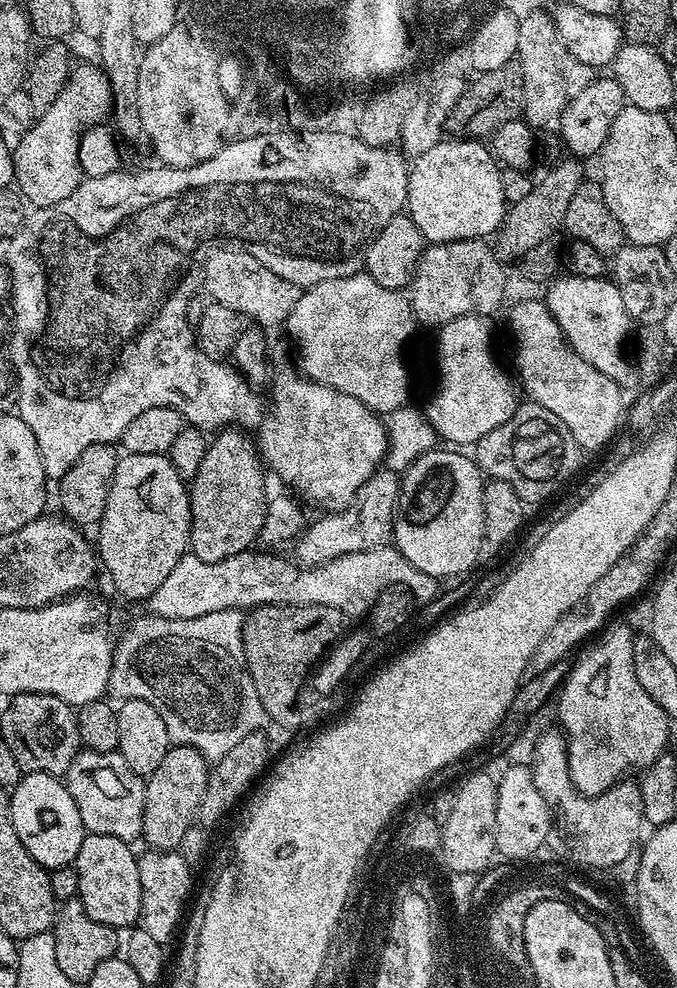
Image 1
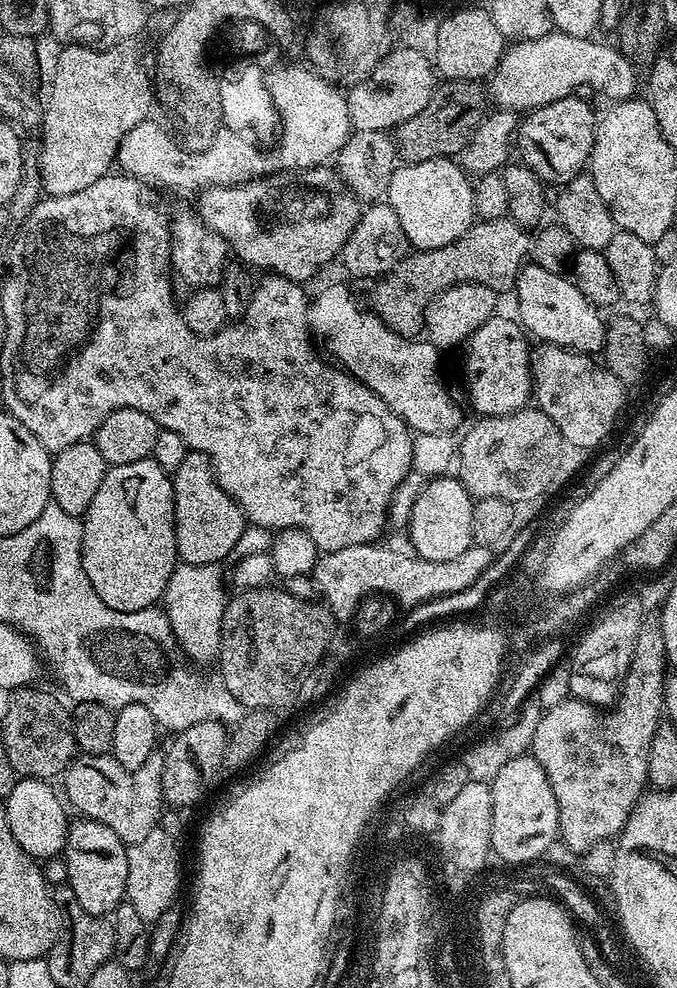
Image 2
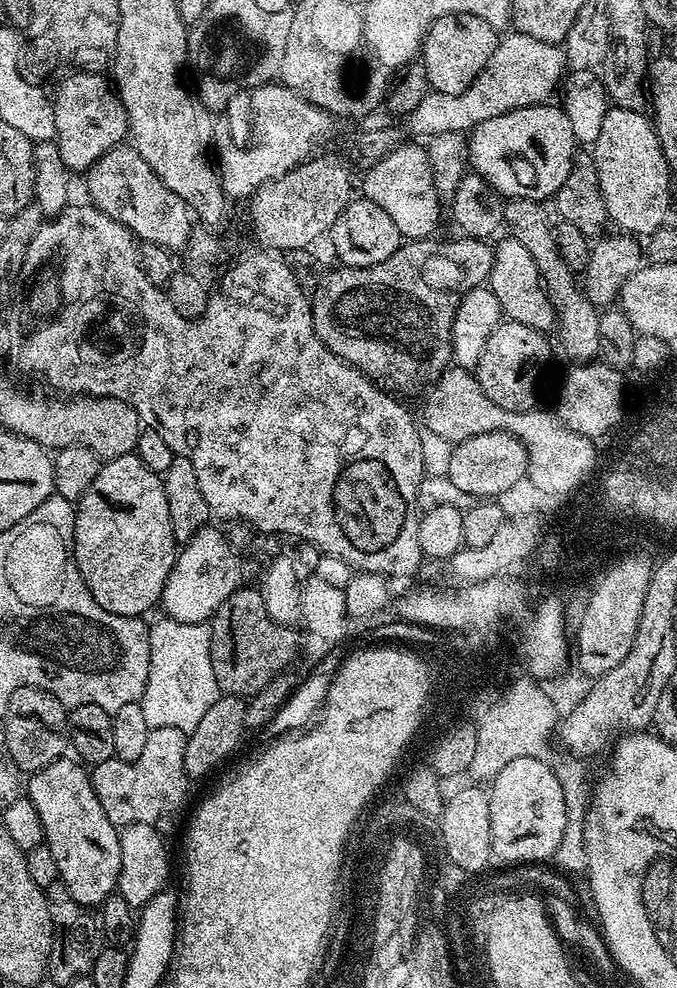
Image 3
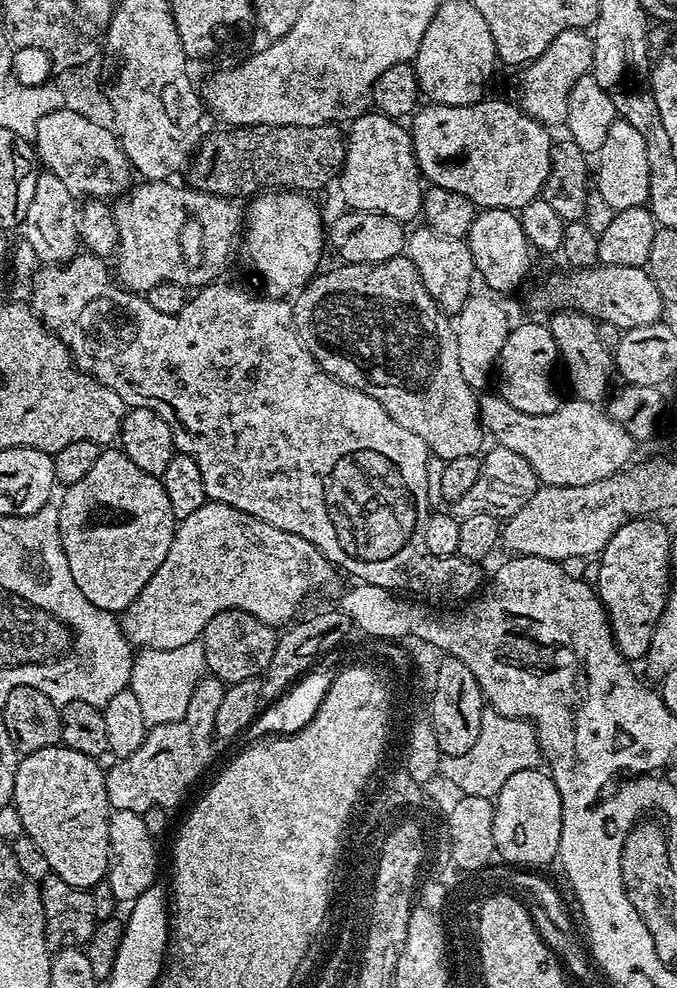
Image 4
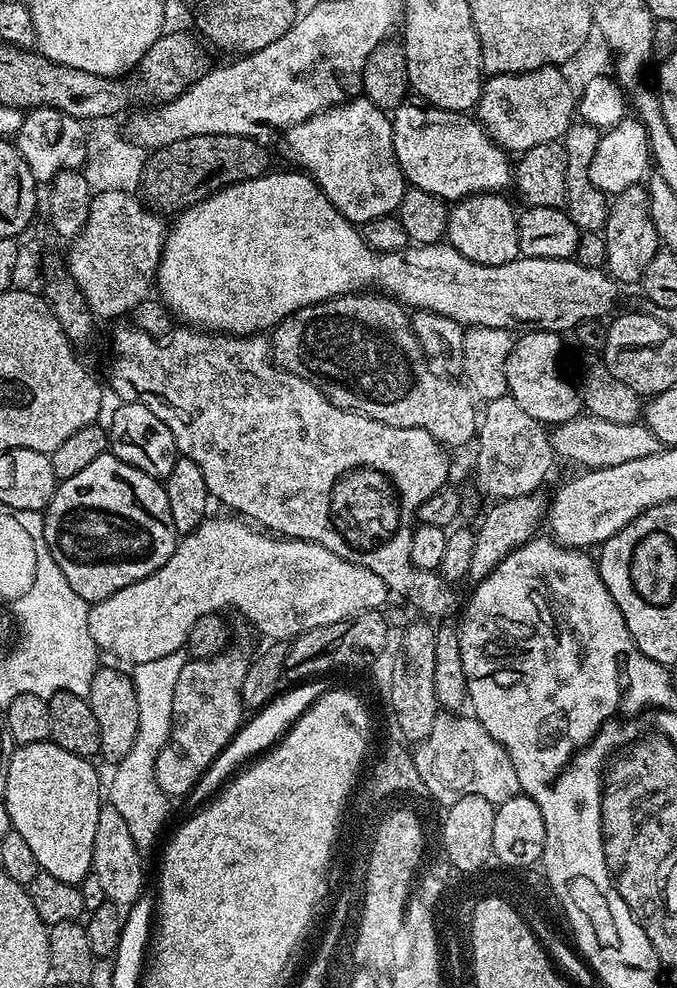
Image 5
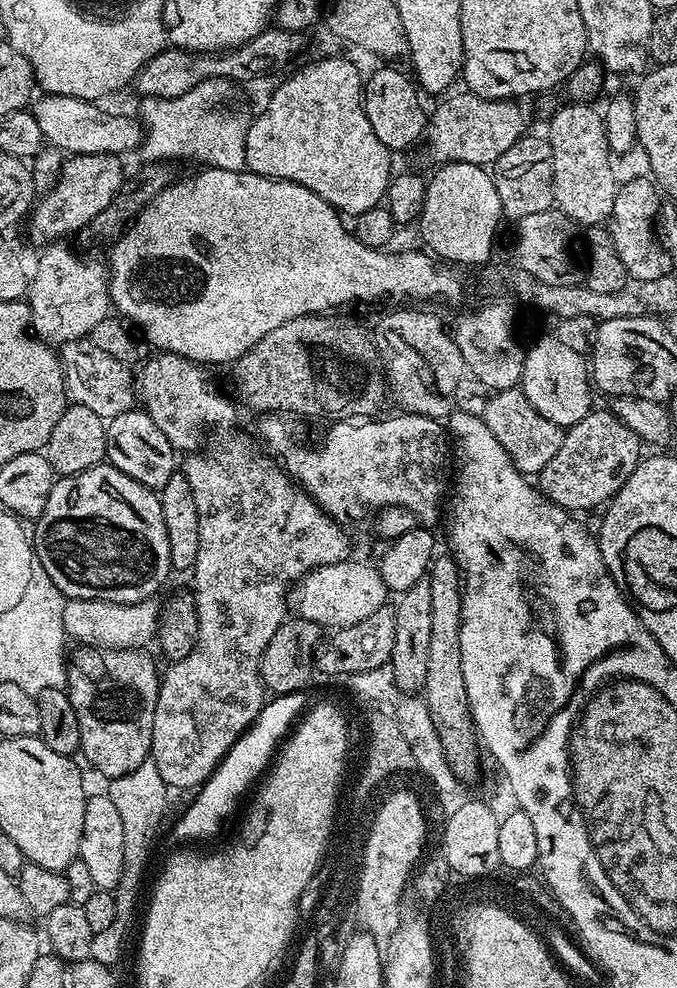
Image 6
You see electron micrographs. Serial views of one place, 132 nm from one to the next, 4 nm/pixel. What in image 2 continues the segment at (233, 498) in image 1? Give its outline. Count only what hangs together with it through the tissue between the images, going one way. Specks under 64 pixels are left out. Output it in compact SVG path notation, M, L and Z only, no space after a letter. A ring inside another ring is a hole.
M189 450L171 477L177 557L194 564L227 561L226 558L233 555L235 543L242 536L246 521L244 511L230 498L230 494L226 494L226 490L222 490L222 486L218 486L212 461L206 454Z

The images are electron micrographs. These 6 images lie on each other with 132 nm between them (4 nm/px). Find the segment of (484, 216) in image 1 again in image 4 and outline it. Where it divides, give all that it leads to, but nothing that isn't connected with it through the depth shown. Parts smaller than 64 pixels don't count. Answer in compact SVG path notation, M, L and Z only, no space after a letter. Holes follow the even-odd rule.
M369 110L351 121L346 132L344 167L338 185L344 191L349 209L358 212L377 212L401 222L421 215L424 189L420 167L412 149L411 131L401 121L391 120L375 110Z

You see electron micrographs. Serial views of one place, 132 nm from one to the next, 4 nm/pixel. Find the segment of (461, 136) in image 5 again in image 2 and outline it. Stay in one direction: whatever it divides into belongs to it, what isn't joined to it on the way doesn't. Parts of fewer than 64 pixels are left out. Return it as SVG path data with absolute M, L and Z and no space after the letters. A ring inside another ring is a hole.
M573 94L558 102L550 102L541 108L533 108L519 121L519 129L514 139L515 147L520 147L519 159L530 170L534 170L536 177L543 180L545 185L563 186L568 184L575 176L581 175L589 163L598 116L597 113L592 113L592 108L586 101L579 100L579 98L579 95Z

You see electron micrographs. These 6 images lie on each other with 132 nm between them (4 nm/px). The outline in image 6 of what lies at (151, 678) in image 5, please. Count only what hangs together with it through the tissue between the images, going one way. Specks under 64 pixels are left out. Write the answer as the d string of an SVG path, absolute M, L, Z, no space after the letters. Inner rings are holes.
M150 758L142 762L142 766L138 766L138 770L130 770L130 774L122 774L121 776L113 776L107 781L106 795L110 798L110 802L114 802L114 807L118 810L118 815L122 817L122 854L124 855L124 869L122 870L122 878L120 884L114 890L116 897L116 920L106 930L95 933L92 938L92 955L100 956L100 952L119 952L125 955L126 944L124 939L128 936L128 927L132 924L132 907L136 904L136 895L140 892L140 879L144 876L144 867L148 864L148 851L152 848L152 835L156 832L156 827L160 824L160 819L166 816L168 812L167 806L167 788L168 783L162 778L162 774L158 770L156 763Z

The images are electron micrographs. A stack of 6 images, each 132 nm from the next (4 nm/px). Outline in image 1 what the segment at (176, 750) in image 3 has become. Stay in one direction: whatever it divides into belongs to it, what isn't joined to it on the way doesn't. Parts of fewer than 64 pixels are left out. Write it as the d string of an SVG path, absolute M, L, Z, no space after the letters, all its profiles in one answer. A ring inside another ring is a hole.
M77 751L68 767L66 783L74 806L78 806L78 814L82 814L85 833L106 834L130 845L141 839L145 781L126 766L126 758L122 758L119 751Z

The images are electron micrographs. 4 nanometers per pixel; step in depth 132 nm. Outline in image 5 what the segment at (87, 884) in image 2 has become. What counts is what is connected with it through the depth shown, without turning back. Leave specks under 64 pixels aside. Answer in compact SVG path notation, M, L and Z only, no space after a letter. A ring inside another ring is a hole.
M51 742L21 744L10 758L6 790L2 793L2 802L10 814L12 830L22 834L39 867L54 874L54 878L62 882L70 882L77 886L92 870L94 830L98 827L98 814L102 807L102 780L100 784L100 776L92 763L91 759L70 754L70 750L62 750Z

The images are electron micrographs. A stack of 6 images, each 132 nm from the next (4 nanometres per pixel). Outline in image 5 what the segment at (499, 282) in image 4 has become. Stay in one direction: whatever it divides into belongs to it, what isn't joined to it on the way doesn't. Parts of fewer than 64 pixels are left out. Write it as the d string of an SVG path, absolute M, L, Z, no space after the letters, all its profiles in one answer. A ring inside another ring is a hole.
M478 192L457 200L447 209L447 243L456 248L470 262L486 266L502 266L520 256L516 237L517 213L503 200L503 195L494 192Z

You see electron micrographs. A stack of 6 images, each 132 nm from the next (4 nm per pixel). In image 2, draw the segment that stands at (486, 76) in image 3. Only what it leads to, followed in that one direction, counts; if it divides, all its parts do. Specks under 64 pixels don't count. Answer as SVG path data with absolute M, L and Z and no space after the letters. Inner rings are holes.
M553 30L542 38L521 38L509 43L490 73L486 92L497 109L527 114L533 108L541 108L577 93L578 88L592 87L594 91L609 96L608 100L612 102L633 99L637 95L636 72L619 47L599 44L596 38L574 38Z

